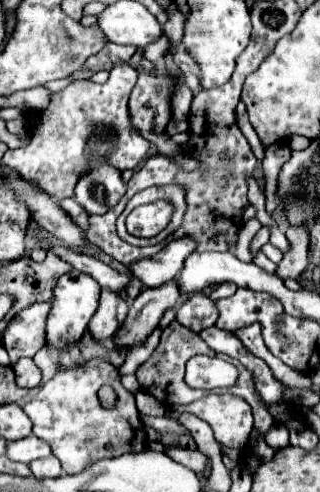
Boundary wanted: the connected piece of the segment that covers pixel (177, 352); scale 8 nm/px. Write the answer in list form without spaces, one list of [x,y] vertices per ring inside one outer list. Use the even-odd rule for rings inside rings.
[[[171,320],[169,326],[163,330],[161,334],[161,342],[155,348],[155,352],[151,354],[151,358],[139,366],[139,370],[135,372],[143,392],[151,394],[153,398],[157,398],[161,404],[165,404],[167,408],[171,406],[179,406],[179,404],[191,404],[199,398],[203,398],[209,394],[209,391],[203,389],[189,388],[183,382],[183,374],[185,374],[185,364],[191,356],[195,354],[207,354],[213,356],[215,352],[199,338],[199,334],[189,332],[185,326],[181,326],[177,320]]]

